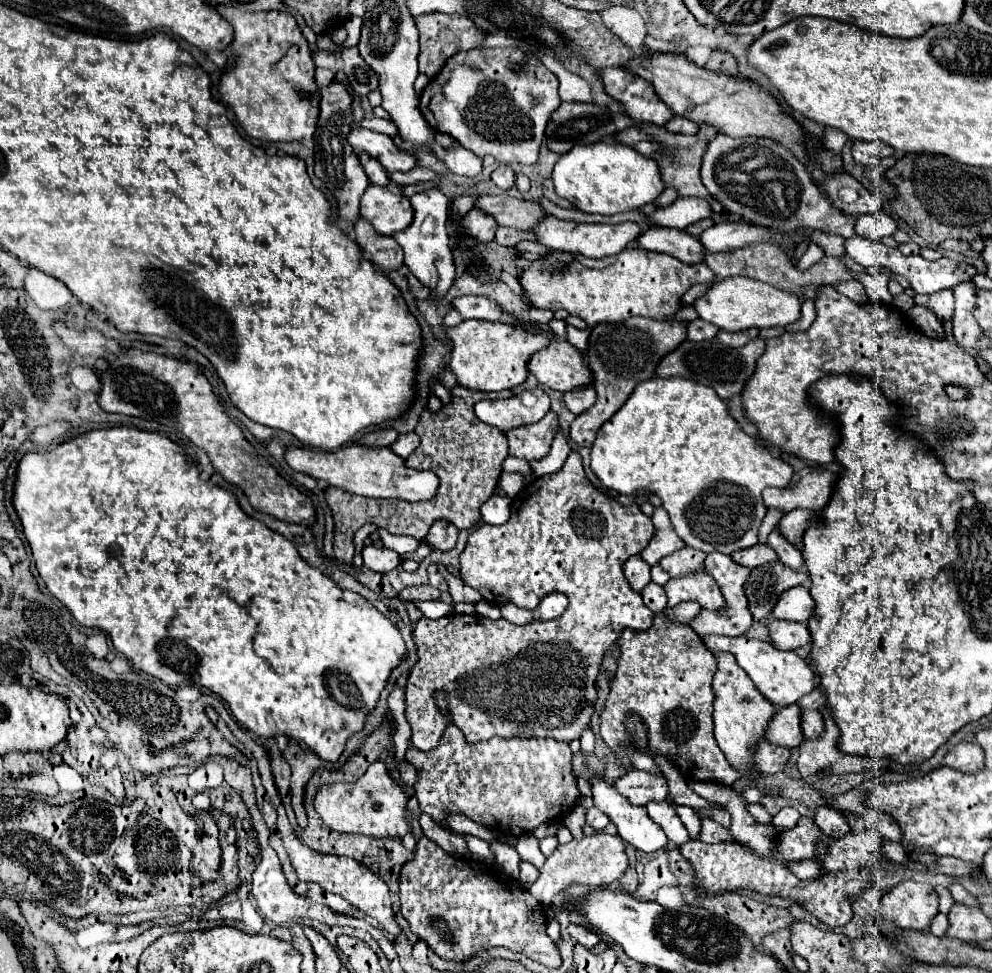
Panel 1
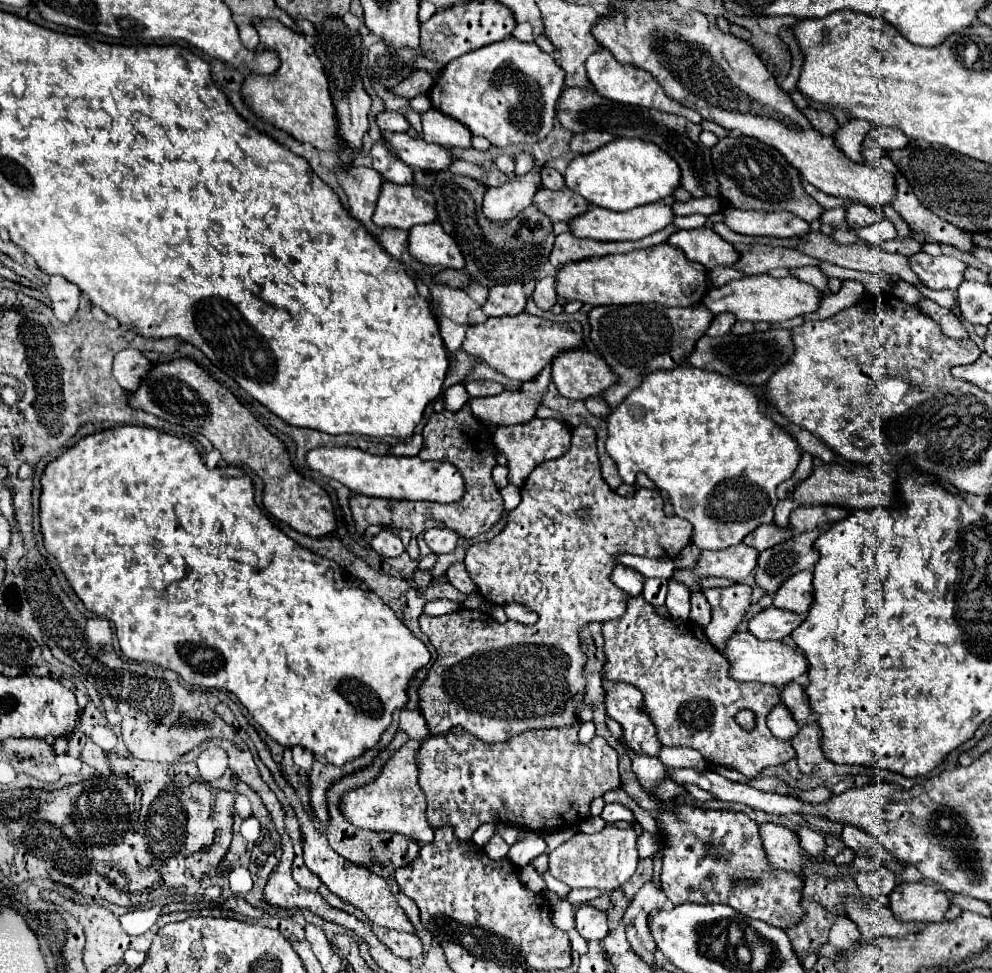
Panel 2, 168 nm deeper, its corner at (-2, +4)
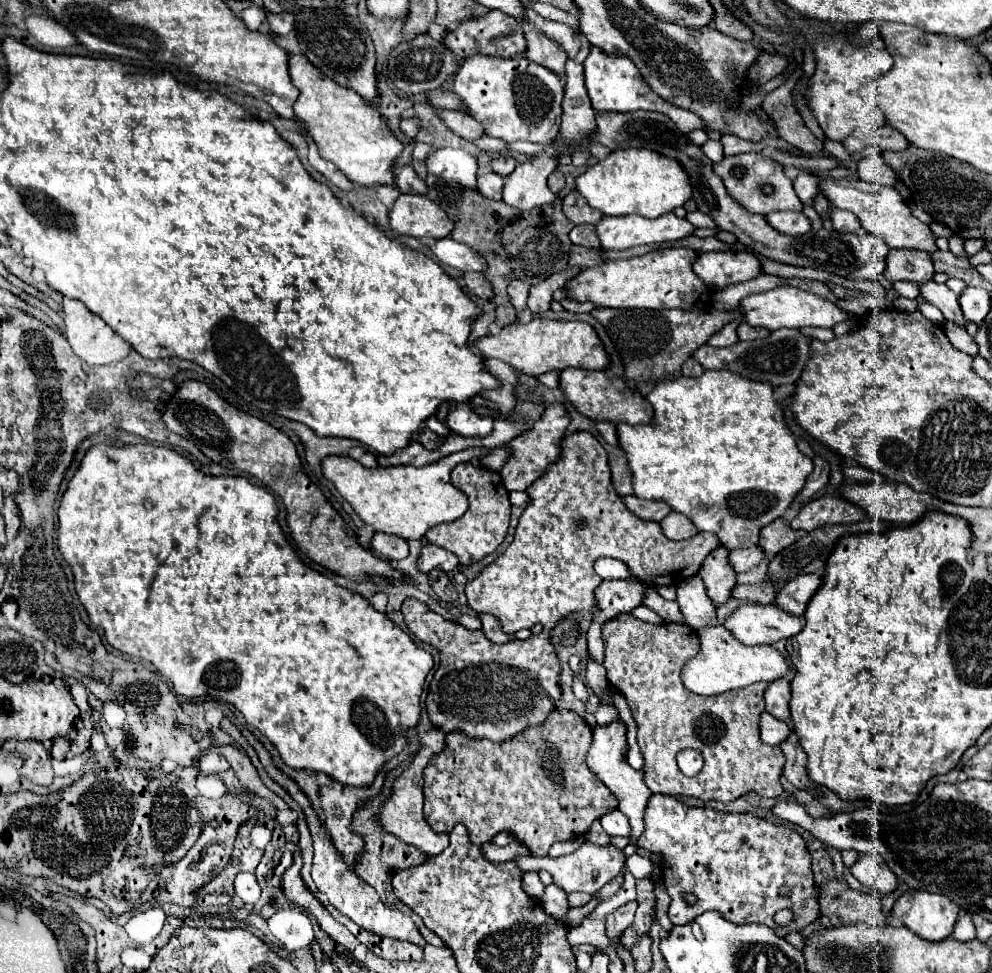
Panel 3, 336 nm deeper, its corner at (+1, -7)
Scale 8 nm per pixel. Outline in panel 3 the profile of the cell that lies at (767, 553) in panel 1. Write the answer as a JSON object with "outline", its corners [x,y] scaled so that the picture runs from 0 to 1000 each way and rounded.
{"outline":[[[786,532],[786,534],[780,534],[778,539],[774,539],[774,541],[770,541],[766,545],[766,557],[764,557],[764,561],[776,573],[776,571],[784,569],[786,565],[794,563],[796,559],[800,559],[802,555],[806,555],[808,551],[810,551],[810,547],[798,545],[792,539],[792,534]]]}

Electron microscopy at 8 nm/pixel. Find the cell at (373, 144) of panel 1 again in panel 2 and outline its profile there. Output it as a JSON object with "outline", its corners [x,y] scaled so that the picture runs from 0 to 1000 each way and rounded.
{"outline":[[[396,137],[390,143],[390,149],[404,165],[422,176],[447,176],[459,165],[453,153],[426,143],[416,143],[410,137]]]}

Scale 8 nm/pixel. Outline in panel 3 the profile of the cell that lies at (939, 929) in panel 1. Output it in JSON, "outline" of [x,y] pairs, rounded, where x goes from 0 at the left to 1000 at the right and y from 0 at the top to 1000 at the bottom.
{"outline":[[[974,939],[970,943],[966,943],[964,952],[962,952],[962,964],[966,966],[980,966],[984,964],[984,956],[982,956],[982,950],[980,950],[980,943]]]}

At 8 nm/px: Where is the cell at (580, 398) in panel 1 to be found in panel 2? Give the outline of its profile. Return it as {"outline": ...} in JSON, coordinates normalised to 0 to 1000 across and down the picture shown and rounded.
{"outline":[[[600,408],[600,410],[592,410],[590,412],[590,418],[600,427],[600,429],[604,429],[604,431],[612,431],[614,429],[614,424],[618,422],[606,408]]]}

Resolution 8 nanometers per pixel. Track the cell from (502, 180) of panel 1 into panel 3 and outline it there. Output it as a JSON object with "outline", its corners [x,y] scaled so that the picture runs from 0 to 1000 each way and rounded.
{"outline":[[[504,158],[502,162],[498,162],[498,164],[494,166],[494,171],[496,171],[496,175],[498,175],[500,179],[512,181],[512,179],[520,173],[520,164],[518,164],[516,158]]]}

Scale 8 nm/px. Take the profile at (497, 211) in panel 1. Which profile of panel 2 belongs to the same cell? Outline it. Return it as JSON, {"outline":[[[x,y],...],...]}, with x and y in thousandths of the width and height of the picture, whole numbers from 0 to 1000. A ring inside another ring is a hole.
{"outline":[[[545,194],[537,209],[559,229],[559,227],[576,227],[576,223],[584,223],[592,217],[594,209],[584,202],[582,198],[576,198],[576,194],[566,194],[564,198],[555,194]],[[578,219],[578,221],[570,221]]]}

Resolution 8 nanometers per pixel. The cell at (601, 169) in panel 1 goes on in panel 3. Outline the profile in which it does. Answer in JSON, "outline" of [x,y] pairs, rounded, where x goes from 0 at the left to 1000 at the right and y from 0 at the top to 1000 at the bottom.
{"outline":[[[651,152],[615,156],[609,164],[601,166],[581,183],[581,195],[591,203],[597,214],[605,216],[609,222],[645,220],[653,224],[663,224],[688,212],[698,201],[694,181],[690,181],[685,169],[661,156],[653,156]]]}

